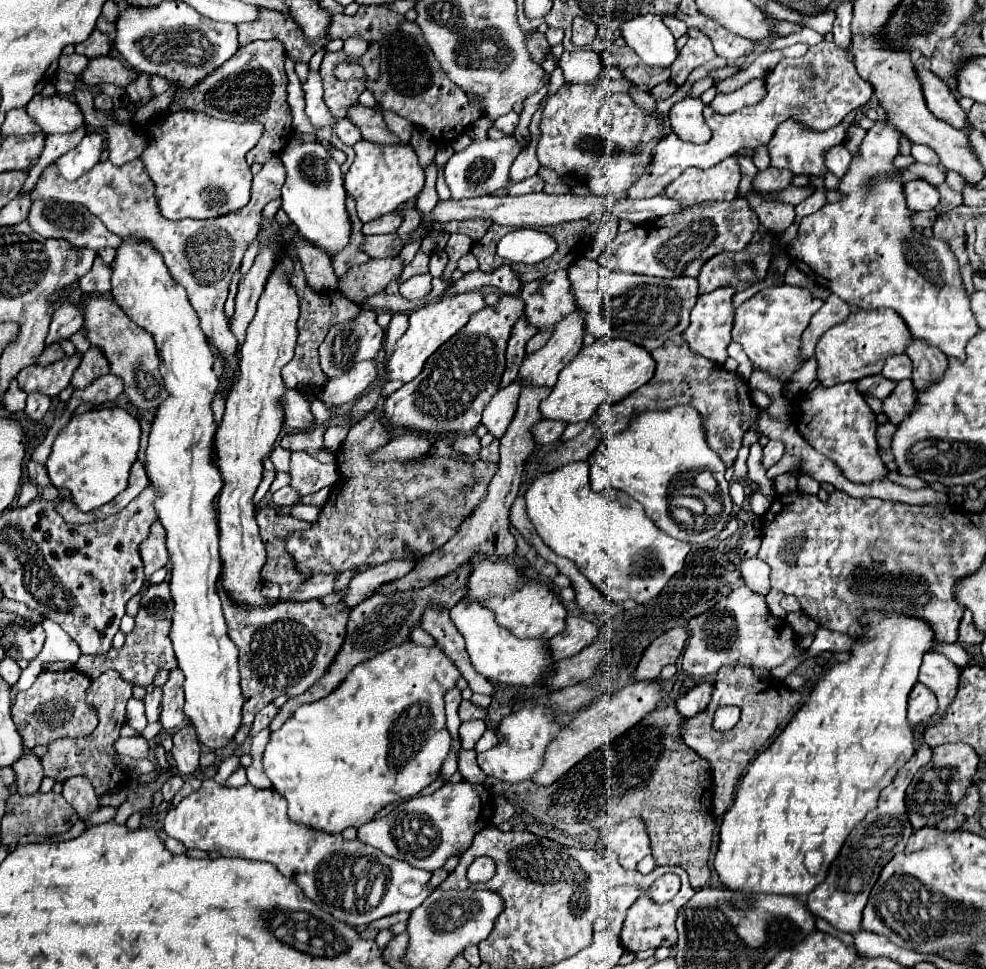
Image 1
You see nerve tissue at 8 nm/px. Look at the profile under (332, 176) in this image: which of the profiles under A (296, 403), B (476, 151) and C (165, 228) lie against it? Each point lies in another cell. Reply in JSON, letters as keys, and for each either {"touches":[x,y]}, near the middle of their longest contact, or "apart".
{"A":"apart","B":"apart","C":{"touches":[285,173]}}

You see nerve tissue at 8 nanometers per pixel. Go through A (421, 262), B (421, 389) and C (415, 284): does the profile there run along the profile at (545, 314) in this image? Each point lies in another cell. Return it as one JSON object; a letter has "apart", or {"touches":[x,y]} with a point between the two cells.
{"A":"apart","B":{"touches":[524,304]},"C":"apart"}

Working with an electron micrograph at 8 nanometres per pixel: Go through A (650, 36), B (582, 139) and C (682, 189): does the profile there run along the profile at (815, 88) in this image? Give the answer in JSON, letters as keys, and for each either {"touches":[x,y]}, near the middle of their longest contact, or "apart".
{"A":"apart","B":{"touches":[645,169]},"C":{"touches":[698,167]}}

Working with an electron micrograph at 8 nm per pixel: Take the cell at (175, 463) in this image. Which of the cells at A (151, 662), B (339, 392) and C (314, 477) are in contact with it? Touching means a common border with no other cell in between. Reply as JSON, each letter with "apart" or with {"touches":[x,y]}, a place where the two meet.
{"A":{"touches":[170,624]},"B":"apart","C":"apart"}

